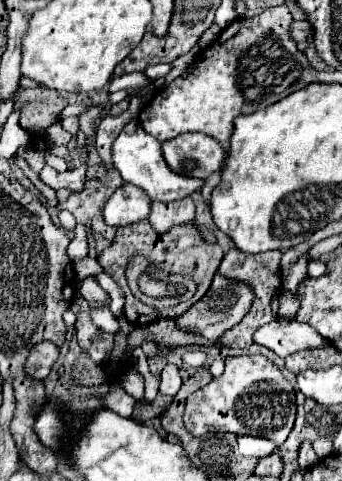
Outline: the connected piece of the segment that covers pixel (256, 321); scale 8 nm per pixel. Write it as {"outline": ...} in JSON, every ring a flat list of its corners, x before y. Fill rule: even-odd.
{"outline":[[233,246,231,252,225,254,225,258,223,258,221,266,219,266,219,274,227,276,227,278,243,280,243,282,251,284,253,290,255,290,255,300,253,300,253,306,251,306,249,314,245,316,245,320,241,320,241,324,233,326,229,332,225,332,225,336,221,336,221,342,227,348,249,348,253,344,253,332,259,326,263,326,267,322,273,322,277,318,279,290,281,290,279,260,281,260,281,252,279,250,271,250,271,252,265,252,265,254,243,254,243,252,239,252]]}

